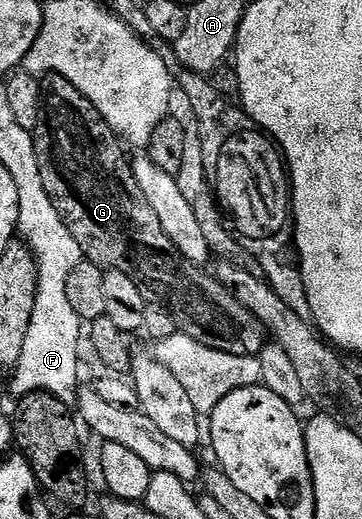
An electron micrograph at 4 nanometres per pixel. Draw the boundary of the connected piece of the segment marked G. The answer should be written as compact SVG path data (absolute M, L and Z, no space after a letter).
M47 72L41 75L40 85L42 87L42 111L40 112L40 120L36 124L36 128L32 131L34 135L34 147L36 148L36 160L40 164L40 180L44 180L44 192L48 192L52 204L56 208L56 212L60 212L60 216L64 220L68 232L72 232L76 244L80 244L83 259L100 266L104 271L119 270L120 272L124 272L124 276L132 279L141 288L147 299L153 300L157 305L163 306L174 317L175 327L181 333L192 336L192 340L196 340L208 348L216 348L220 352L232 352L236 356L258 355L264 345L264 339L262 339L262 334L264 335L262 321L255 314L251 314L248 308L244 308L244 304L240 304L235 300L219 284L217 277L213 273L205 274L207 271L203 267L195 266L193 262L189 262L178 251L176 244L172 244L172 240L168 240L164 228L160 228L160 219L156 216L156 212L152 212L152 204L148 204L148 200L144 200L144 192L140 192L140 184L136 184L134 168L131 159L129 157L126 159L125 152L127 153L127 151L124 149L123 143L120 141L118 135L114 133L114 129L106 123L104 116L100 116L100 112L94 107L92 100L88 100L88 96L84 96L84 92L80 92L80 88L76 88L76 84L72 84L67 78L59 74Z

